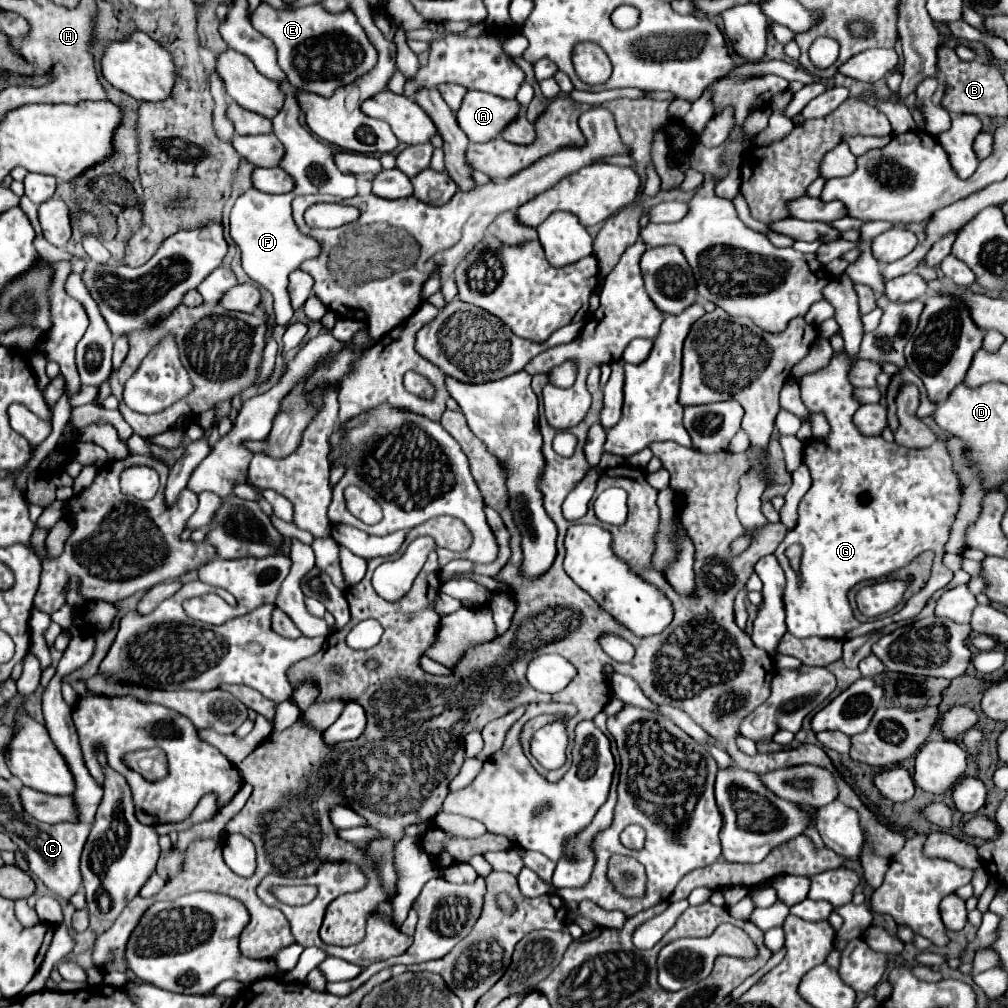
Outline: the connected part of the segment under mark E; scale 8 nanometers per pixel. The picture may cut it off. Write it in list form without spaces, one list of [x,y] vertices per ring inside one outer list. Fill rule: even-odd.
[[[262,2],[252,12],[252,26],[276,46],[278,66],[294,88],[330,96],[338,86],[350,84],[376,66],[376,50],[352,10],[332,14],[318,4],[302,8],[272,8]]]

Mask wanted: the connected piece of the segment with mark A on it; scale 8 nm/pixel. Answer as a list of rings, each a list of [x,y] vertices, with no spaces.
[[[468,90],[456,114],[460,128],[470,142],[488,142],[520,114],[516,100],[504,100],[478,90]]]

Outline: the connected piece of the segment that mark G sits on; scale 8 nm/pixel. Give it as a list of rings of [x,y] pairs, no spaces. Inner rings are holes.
[[[880,298],[880,306],[884,308],[882,324],[864,334],[860,354],[850,356],[846,352],[834,352],[828,366],[804,376],[798,382],[804,406],[810,412],[826,414],[830,434],[824,440],[810,438],[804,446],[802,462],[810,470],[812,488],[800,502],[798,526],[786,534],[774,552],[782,570],[786,572],[786,626],[796,638],[818,636],[850,640],[872,630],[882,630],[890,622],[914,618],[932,598],[932,594],[944,588],[954,576],[944,566],[942,558],[946,554],[946,542],[960,508],[962,486],[952,468],[946,442],[936,440],[928,448],[912,450],[882,438],[866,438],[852,422],[860,402],[856,400],[854,386],[848,380],[850,368],[858,360],[870,360],[880,366],[886,362],[904,366],[906,338],[912,336],[924,302],[912,300],[900,304]],[[790,544],[802,544],[804,548],[800,576],[796,576],[788,558],[784,556],[784,550]],[[924,550],[936,552],[928,586],[920,594],[912,596],[894,616],[878,622],[858,622],[848,602],[848,590],[858,582],[880,580],[894,570],[908,566]]]

